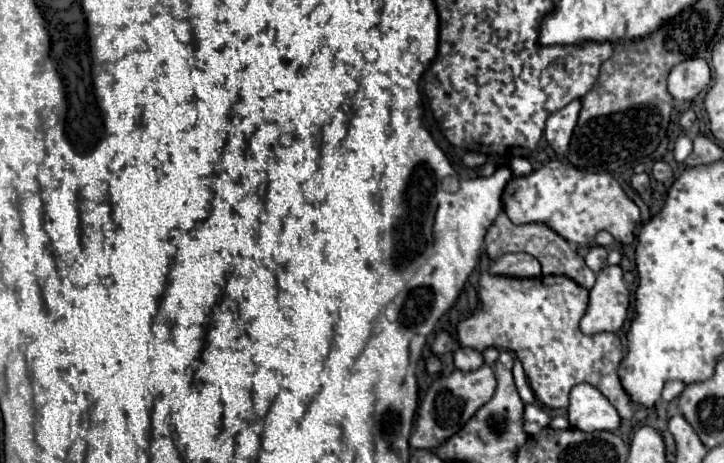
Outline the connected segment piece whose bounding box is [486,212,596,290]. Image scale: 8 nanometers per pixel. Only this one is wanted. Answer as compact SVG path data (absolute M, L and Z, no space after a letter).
M500 212L496 222L488 228L486 234L486 252L490 256L490 260L496 260L508 252L528 252L532 254L538 262L542 262L542 274L552 274L552 276L566 276L570 280L574 280L576 284L580 284L582 288L592 288L596 282L596 274L586 266L584 258L572 250L570 242L560 238L550 226L544 226L544 222L528 222L524 226L516 226L510 222L510 218Z

